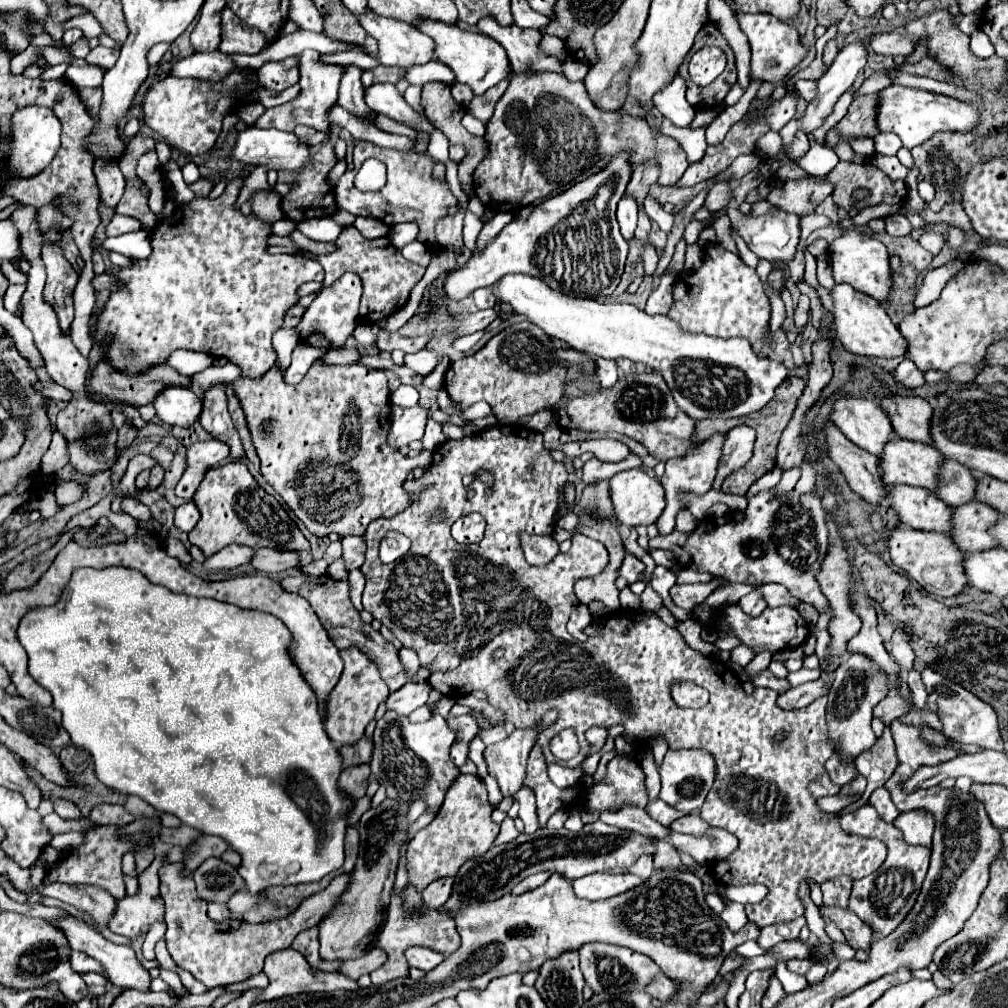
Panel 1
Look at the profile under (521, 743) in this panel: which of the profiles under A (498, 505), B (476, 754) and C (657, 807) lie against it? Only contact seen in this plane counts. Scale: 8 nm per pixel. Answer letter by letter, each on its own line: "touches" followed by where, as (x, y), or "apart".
A: touches (530, 728)
B: touches (485, 761)
C: apart

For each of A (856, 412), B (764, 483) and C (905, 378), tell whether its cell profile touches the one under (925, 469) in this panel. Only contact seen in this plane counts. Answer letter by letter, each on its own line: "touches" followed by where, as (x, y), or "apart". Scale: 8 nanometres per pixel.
A: touches (884, 443)
B: apart
C: apart

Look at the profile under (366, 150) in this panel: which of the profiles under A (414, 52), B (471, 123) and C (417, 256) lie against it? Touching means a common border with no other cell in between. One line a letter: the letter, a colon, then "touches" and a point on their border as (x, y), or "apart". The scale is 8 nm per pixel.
A: apart
B: apart
C: touches (425, 244)

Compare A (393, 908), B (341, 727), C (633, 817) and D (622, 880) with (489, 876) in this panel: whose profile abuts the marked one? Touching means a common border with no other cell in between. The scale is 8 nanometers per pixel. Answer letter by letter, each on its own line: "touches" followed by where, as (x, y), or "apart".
A: touches (445, 914)
B: apart
C: touches (626, 829)
D: touches (599, 872)

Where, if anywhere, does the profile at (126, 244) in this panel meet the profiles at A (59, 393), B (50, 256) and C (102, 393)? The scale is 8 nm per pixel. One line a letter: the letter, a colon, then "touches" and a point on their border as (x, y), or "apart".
A: apart
B: apart
C: apart

